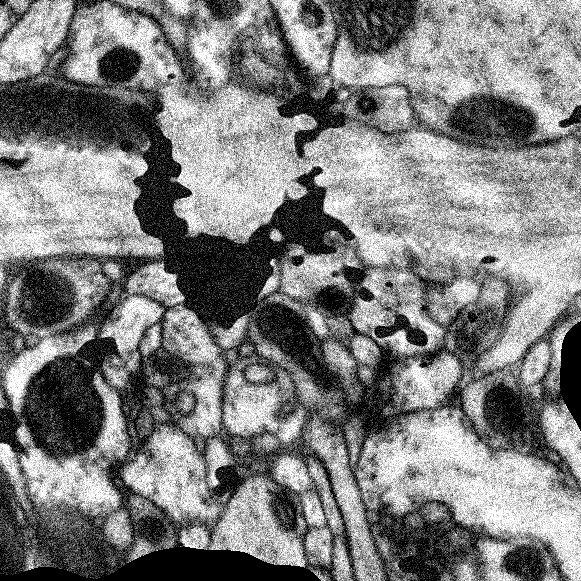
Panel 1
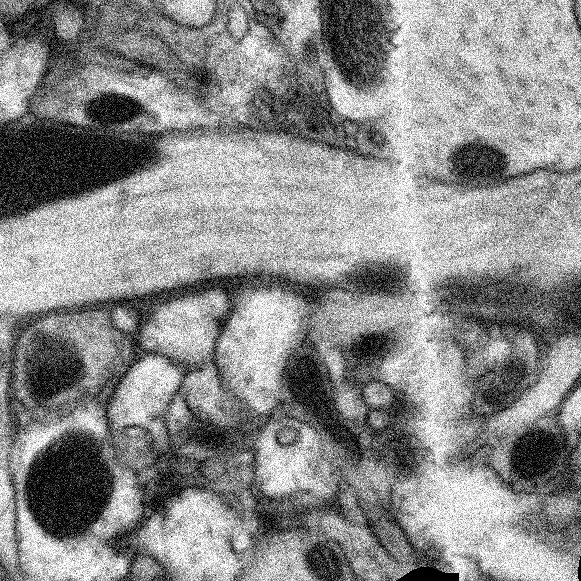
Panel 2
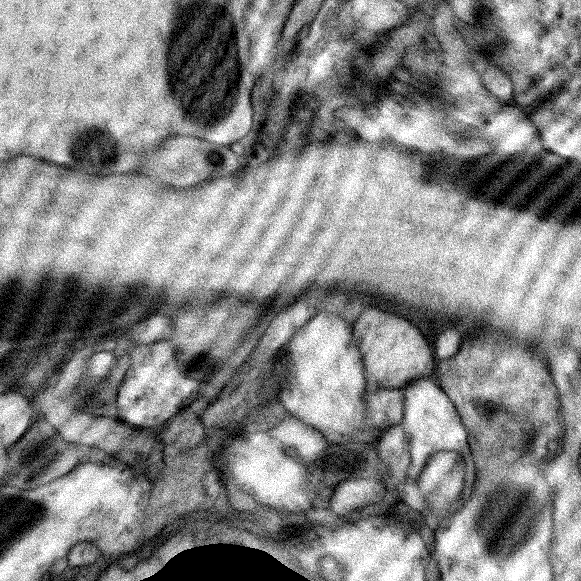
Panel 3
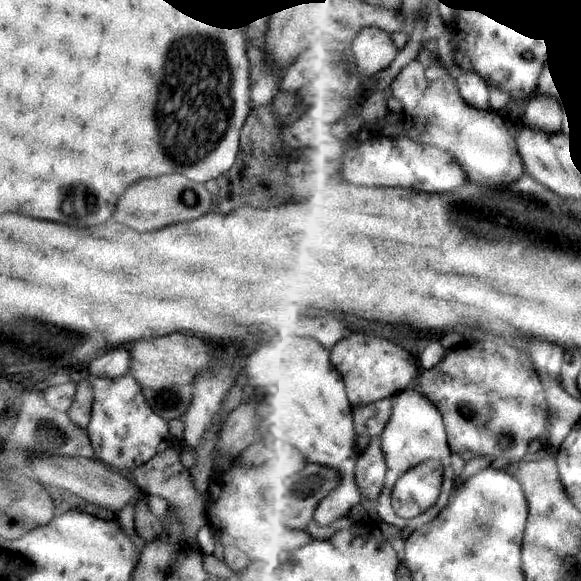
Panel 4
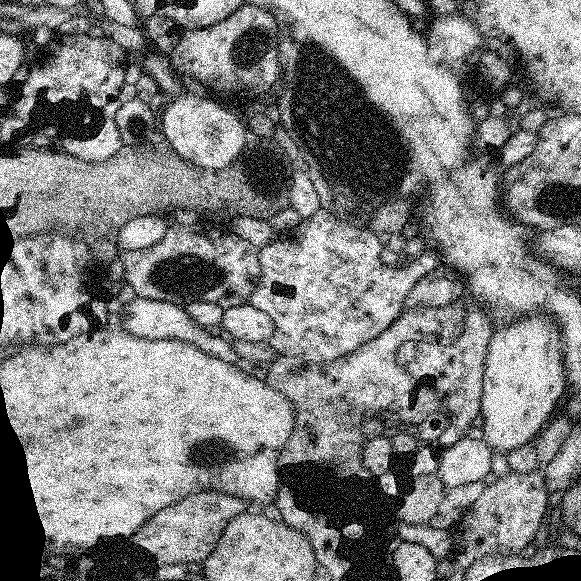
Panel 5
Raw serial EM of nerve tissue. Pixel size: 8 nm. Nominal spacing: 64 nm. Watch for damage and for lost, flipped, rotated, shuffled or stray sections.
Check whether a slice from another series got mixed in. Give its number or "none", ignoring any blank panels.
5

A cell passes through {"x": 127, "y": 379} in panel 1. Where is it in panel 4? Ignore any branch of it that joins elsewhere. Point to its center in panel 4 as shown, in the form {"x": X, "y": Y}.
{"x": 415, "y": 433}

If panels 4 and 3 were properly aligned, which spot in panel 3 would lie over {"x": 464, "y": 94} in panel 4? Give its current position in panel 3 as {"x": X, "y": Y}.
{"x": 487, "y": 90}

